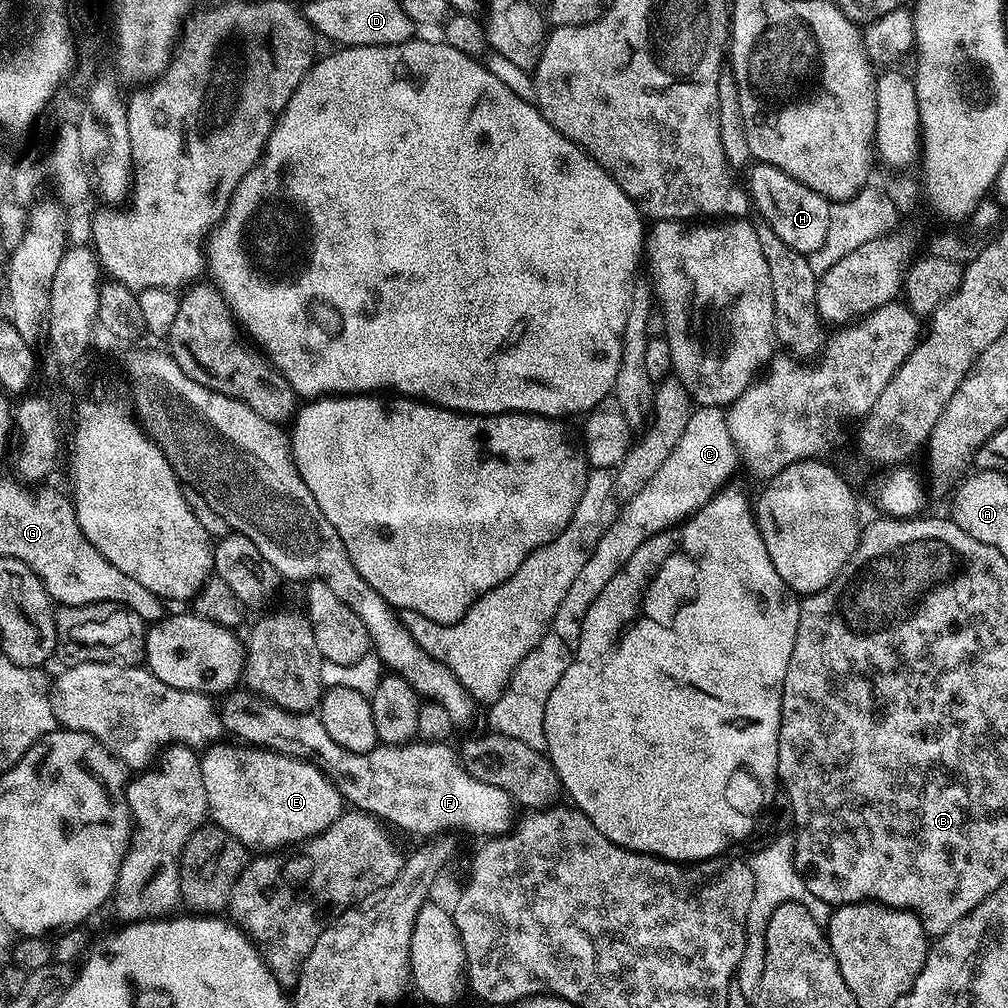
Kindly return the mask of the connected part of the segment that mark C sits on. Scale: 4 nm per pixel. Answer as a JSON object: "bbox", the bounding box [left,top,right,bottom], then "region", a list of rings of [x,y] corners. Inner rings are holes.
{"bbox":[550,410,738,650],"region":[[[720,410],[693,411],[670,458],[662,462],[658,474],[646,482],[643,490],[631,497],[625,503],[628,504],[625,508],[623,505],[619,509],[612,525],[602,534],[594,554],[590,554],[590,562],[578,570],[578,578],[574,578],[570,590],[566,590],[566,598],[562,598],[558,605],[550,631],[558,634],[558,638],[562,638],[568,648],[575,650],[578,638],[582,638],[582,618],[586,618],[586,610],[590,610],[594,598],[602,594],[606,582],[610,582],[610,578],[614,578],[614,574],[624,568],[625,562],[642,542],[657,536],[659,532],[665,532],[667,528],[683,524],[699,508],[706,506],[708,499],[731,481],[728,479],[736,468],[736,460],[738,449],[732,437],[729,417]]]}

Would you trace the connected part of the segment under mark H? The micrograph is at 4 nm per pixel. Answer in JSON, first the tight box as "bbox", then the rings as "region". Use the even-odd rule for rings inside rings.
{"bbox":[748,163,832,254],"region":[[[753,163],[748,174],[748,188],[752,191],[752,200],[756,203],[757,210],[760,211],[760,220],[771,227],[774,234],[794,251],[805,254],[818,251],[822,242],[826,242],[832,204],[822,194],[810,190],[790,174],[769,164]]]}

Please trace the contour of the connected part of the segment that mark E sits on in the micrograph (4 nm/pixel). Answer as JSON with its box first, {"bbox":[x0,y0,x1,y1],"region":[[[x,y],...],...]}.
{"bbox":[200,742,346,850],"region":[[[217,742],[203,749],[200,756],[210,820],[222,830],[234,834],[234,838],[238,838],[238,842],[245,844],[249,850],[280,850],[276,848],[284,848],[287,844],[299,845],[326,830],[326,826],[333,824],[346,810],[344,797],[325,776],[323,768],[316,768],[296,756],[271,752],[269,748],[253,748],[240,742],[224,743]]]}

